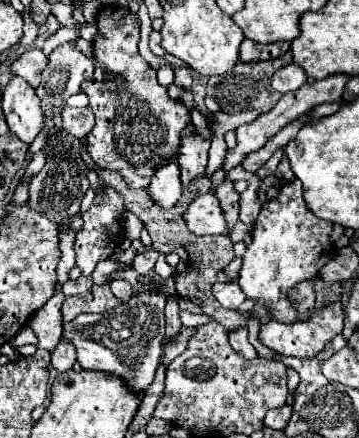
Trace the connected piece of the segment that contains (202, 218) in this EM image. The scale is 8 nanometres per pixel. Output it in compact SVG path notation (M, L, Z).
M199 194L185 212L187 228L197 236L207 234L223 234L227 230L227 222L219 200L215 194Z

